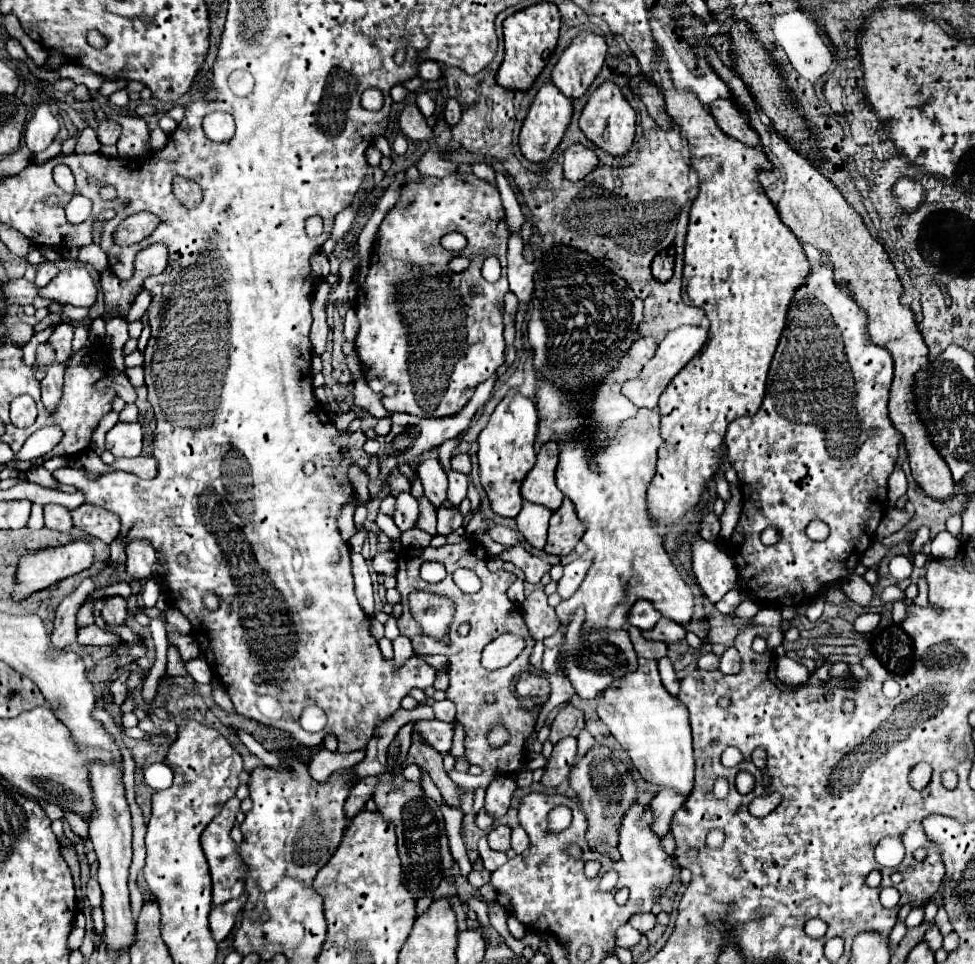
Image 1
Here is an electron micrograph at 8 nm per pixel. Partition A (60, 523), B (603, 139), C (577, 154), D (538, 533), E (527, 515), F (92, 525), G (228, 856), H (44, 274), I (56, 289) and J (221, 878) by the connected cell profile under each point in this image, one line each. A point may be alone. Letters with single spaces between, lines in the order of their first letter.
A
B
C
D E
F
G J
H
I

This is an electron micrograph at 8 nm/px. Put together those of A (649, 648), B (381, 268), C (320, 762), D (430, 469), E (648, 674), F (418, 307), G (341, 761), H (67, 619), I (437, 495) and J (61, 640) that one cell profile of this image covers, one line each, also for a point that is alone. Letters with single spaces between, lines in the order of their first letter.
A
B F
C G
D I
E
H J

